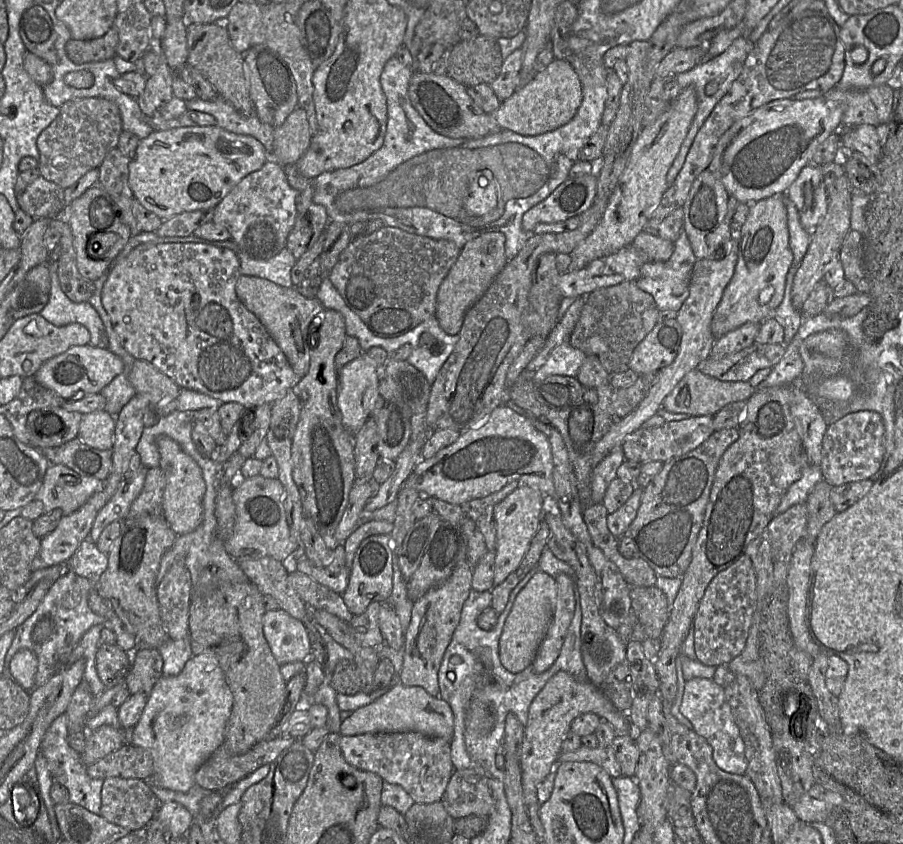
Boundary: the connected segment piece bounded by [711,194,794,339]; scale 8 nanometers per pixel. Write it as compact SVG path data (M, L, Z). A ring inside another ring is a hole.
M785 194L750 204L747 219L737 234L737 263L729 284L715 310L711 331L715 339L745 323L761 323L773 316L782 301L786 278L793 262Z

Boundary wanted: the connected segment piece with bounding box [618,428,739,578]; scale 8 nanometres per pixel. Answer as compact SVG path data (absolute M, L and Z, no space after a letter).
M737 428L714 431L700 447L664 463L662 470L642 490L636 517L618 538L618 550L623 557L643 559L656 576L681 578L684 575L703 525L720 459L738 437Z

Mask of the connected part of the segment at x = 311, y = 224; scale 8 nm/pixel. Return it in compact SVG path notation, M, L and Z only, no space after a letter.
M296 164L283 169L289 185L298 192L295 223L286 241L286 249L298 260L324 234L329 218L325 208L312 200L313 180L302 176Z

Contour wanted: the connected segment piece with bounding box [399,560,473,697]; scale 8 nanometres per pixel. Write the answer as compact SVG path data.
M467 560L460 561L447 580L413 602L411 621L405 631L403 663L399 675L402 685L418 686L431 697L439 697L438 670L472 589L472 568Z

